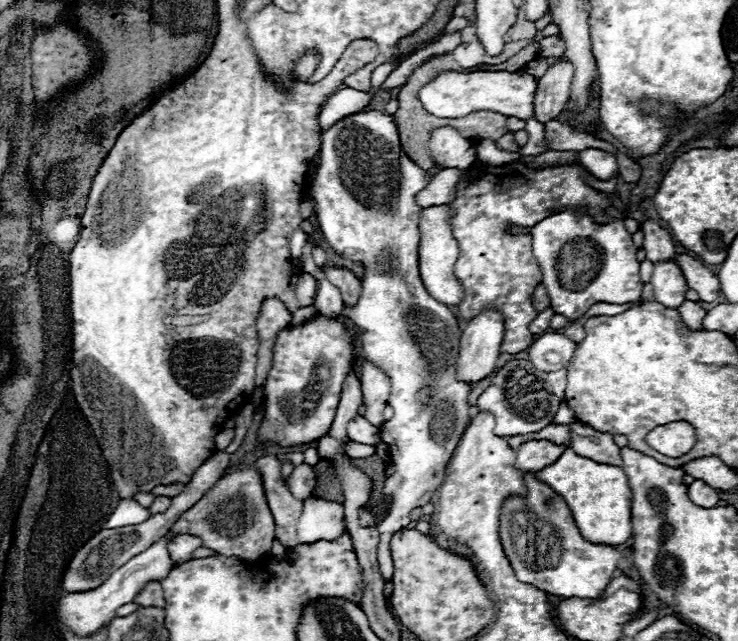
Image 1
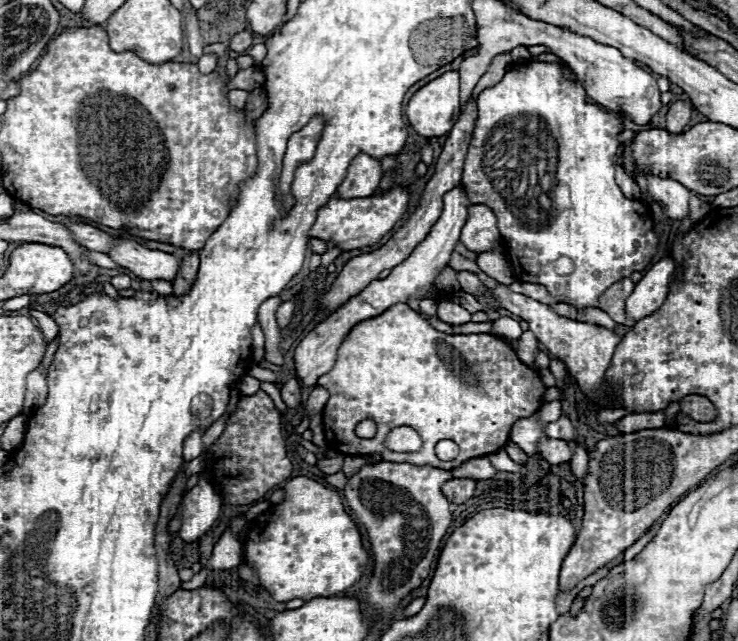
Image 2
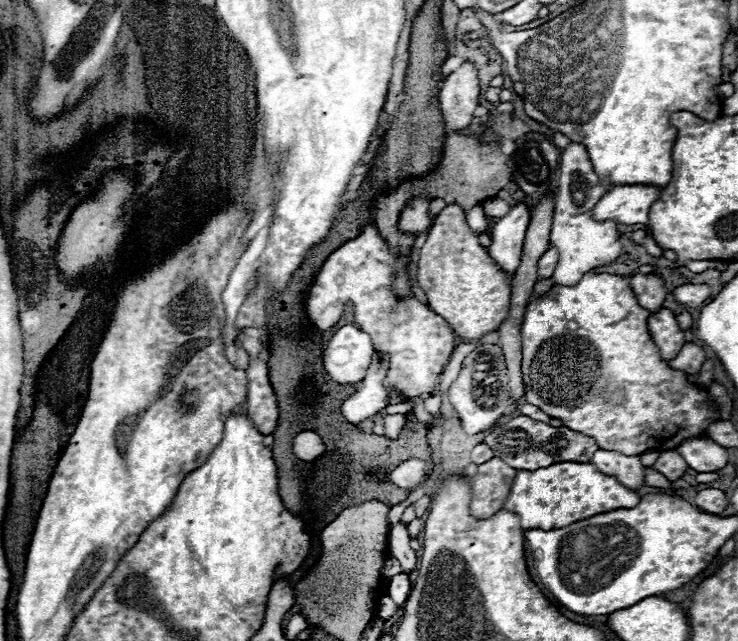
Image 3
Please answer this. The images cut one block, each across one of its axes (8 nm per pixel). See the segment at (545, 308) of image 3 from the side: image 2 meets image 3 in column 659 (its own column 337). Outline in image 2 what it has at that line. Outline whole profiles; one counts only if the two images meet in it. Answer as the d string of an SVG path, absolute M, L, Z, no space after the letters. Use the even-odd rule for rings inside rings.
M394 304L386 312L356 324L338 348L336 366L328 374L318 378L318 386L330 392L322 414L328 448L346 456L380 452L382 458L388 462L410 462L418 466L430 464L442 470L454 470L470 458L488 456L504 448L514 420L530 418L542 406L546 390L538 372L522 364L516 352L504 340L490 334L448 336L434 330L408 304ZM366 418L372 418L378 424L378 432L370 440L362 440L354 434L356 424ZM398 426L410 426L420 434L422 448L418 452L398 454L384 446L388 432ZM440 440L454 440L460 448L460 454L450 462L442 462L434 454L434 446Z

